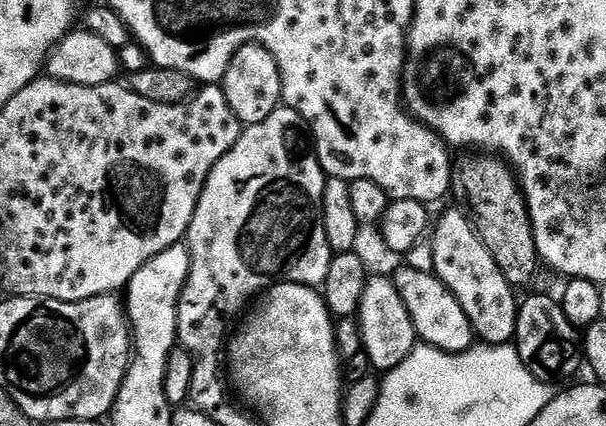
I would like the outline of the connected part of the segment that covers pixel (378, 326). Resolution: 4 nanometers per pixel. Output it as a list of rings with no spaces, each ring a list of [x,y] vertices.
[[[371,277],[367,281],[356,316],[361,323],[362,349],[371,358],[375,371],[385,372],[396,368],[419,345],[420,339],[412,324],[412,316],[408,316],[408,308],[404,308],[400,292],[396,292],[393,277]]]

